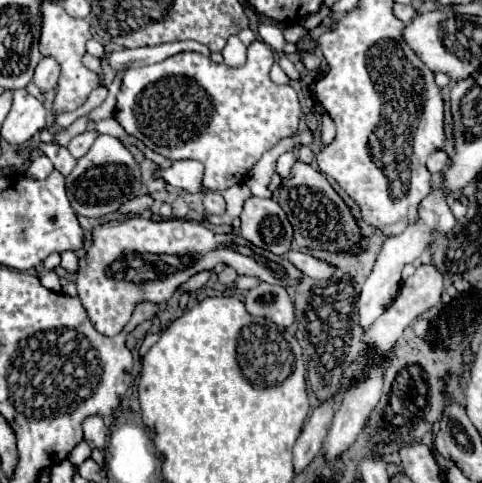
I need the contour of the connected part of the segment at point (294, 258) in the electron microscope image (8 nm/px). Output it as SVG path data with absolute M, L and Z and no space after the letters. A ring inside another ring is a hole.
M288 251L284 255L294 267L298 267L304 275L308 277L314 277L314 279L330 279L332 277L332 271L334 267L330 267L328 263L308 255L308 253L302 253L302 251Z

